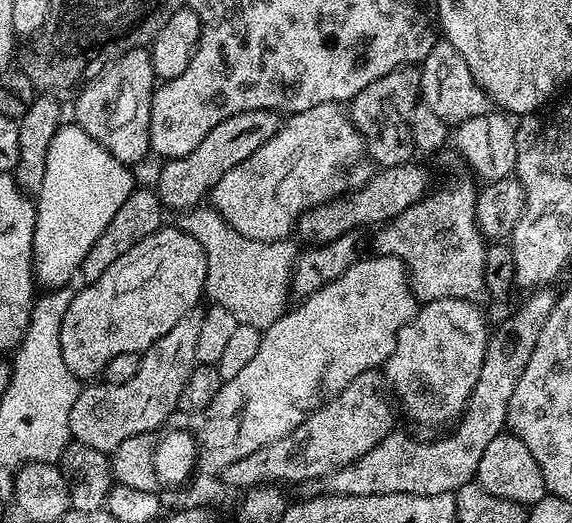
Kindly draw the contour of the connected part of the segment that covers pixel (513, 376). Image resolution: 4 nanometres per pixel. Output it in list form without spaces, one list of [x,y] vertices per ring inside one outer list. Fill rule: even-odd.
[[[535,289],[523,304],[520,305],[512,319],[507,319],[499,328],[490,332],[485,349],[485,361],[481,365],[481,377],[477,381],[475,391],[467,402],[467,409],[459,416],[456,431],[448,430],[444,439],[410,439],[400,429],[392,430],[365,457],[356,463],[345,465],[323,479],[310,479],[302,484],[301,491],[307,497],[318,495],[348,495],[349,497],[377,497],[378,495],[449,495],[461,489],[461,485],[472,482],[477,473],[477,465],[481,465],[481,456],[493,437],[504,434],[507,427],[507,410],[509,400],[513,397],[513,389],[517,389],[517,381],[521,381],[521,373],[525,373],[525,365],[533,357],[533,349],[537,345],[537,337],[541,337],[541,329],[545,329],[545,321],[549,321],[549,313],[555,308],[556,292],[551,289]]]

